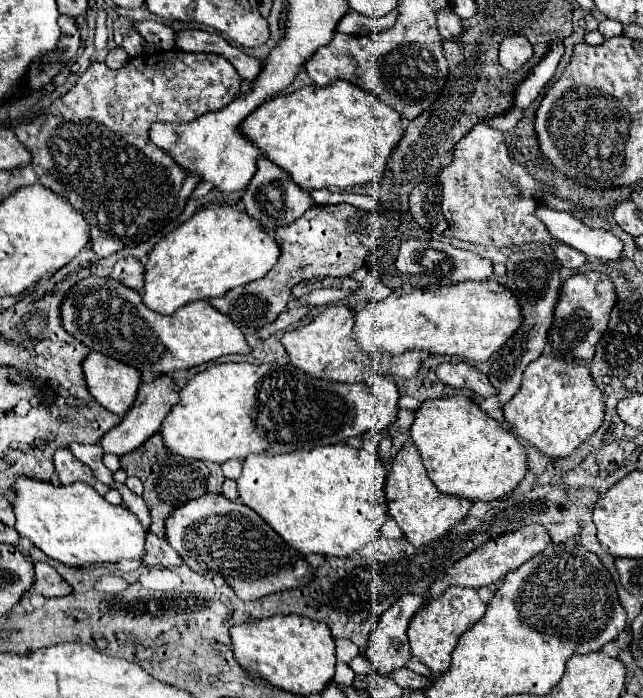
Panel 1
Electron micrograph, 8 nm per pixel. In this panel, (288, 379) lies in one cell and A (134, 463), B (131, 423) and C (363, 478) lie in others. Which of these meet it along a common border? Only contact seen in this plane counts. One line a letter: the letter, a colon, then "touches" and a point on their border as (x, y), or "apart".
A: touches (176, 452)
B: touches (171, 408)
C: touches (292, 450)

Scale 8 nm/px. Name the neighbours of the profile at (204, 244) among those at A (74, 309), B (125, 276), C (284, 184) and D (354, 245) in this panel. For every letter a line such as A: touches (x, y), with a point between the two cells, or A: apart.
A: touches (169, 314)
B: touches (144, 278)
C: touches (257, 221)
D: touches (256, 278)

